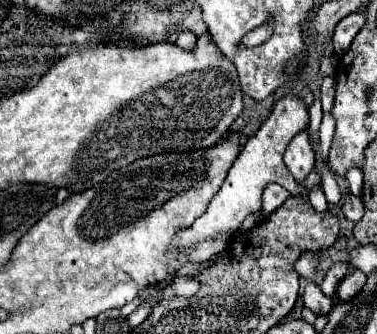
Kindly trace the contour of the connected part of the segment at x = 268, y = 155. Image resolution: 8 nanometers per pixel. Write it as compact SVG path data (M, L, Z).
M291 93L285 95L283 99L279 99L275 103L271 115L259 127L259 131L241 149L241 153L239 153L241 157L229 169L227 179L223 181L219 193L211 199L205 215L201 215L189 229L181 231L175 237L175 247L191 247L203 239L211 239L219 231L225 231L225 233L237 231L241 227L243 219L261 207L261 193L267 183L281 183L283 187L289 189L289 193L297 195L297 191L301 191L301 189L283 163L283 149L287 147L291 137L297 135L299 131L307 129L307 125L309 125L309 109L303 103L303 99L299 99L297 95L291 95Z

